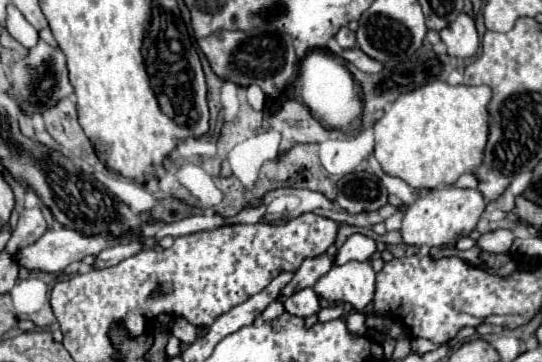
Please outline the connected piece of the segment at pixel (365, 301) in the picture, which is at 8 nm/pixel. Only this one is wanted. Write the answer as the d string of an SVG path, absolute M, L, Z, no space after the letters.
M347 261L345 265L331 267L313 287L319 297L323 297L327 303L349 303L353 309L363 311L375 297L375 271L371 263L363 261Z

